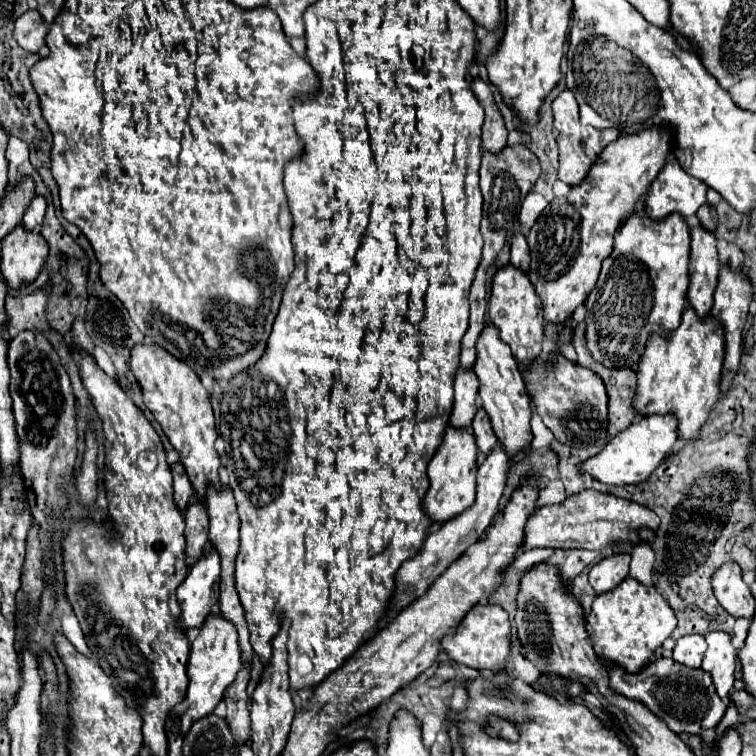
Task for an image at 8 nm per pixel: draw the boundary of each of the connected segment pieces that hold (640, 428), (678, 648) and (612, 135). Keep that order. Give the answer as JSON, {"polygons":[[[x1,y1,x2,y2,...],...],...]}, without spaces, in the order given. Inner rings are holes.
{"polygons":[[[651,414,645,416,641,422,635,422,629,428,625,428,597,456,589,458,579,468,605,484,615,484,615,486,639,484,645,482,651,476,651,472,665,462,677,440,679,432,677,432,675,414,663,414,663,416]],[[689,634,689,636,683,636,677,640,677,644,673,648,673,658,679,664,685,664,689,668,699,668,705,650,707,650,705,638,701,634]],[[563,90,555,100,553,100,553,118,555,118,555,130,557,130,557,144,559,144,559,180,575,186,579,184,591,164,597,160,599,152,613,140,619,138,619,130,617,128,605,128,605,130,597,130,591,126,581,126,579,122,579,108,575,102,575,94,571,90],[605,134,605,140,601,140]]]}

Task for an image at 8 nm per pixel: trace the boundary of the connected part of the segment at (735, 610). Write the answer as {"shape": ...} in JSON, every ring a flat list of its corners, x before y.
{"shape":[[725,564,713,574,713,590,719,604,735,618,751,620,755,614,755,598,741,578,737,564]]}

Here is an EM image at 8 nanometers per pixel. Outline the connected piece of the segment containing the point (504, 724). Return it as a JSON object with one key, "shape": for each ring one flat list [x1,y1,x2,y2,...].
{"shape":[[493,716,489,718,489,724,487,724,487,734,493,734,497,738,503,738,503,740,509,740,509,742,517,742,519,740,519,730,513,722,509,720,503,720,499,716]]}

